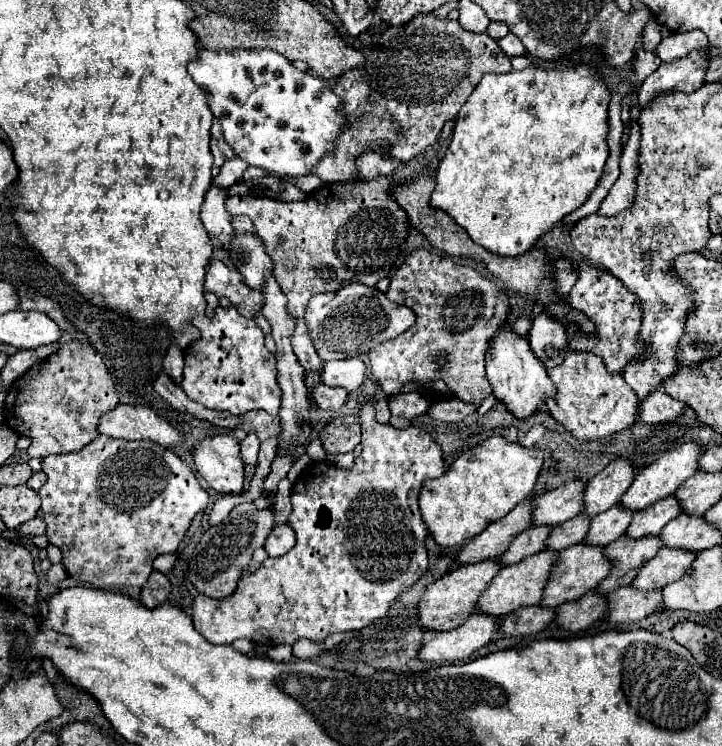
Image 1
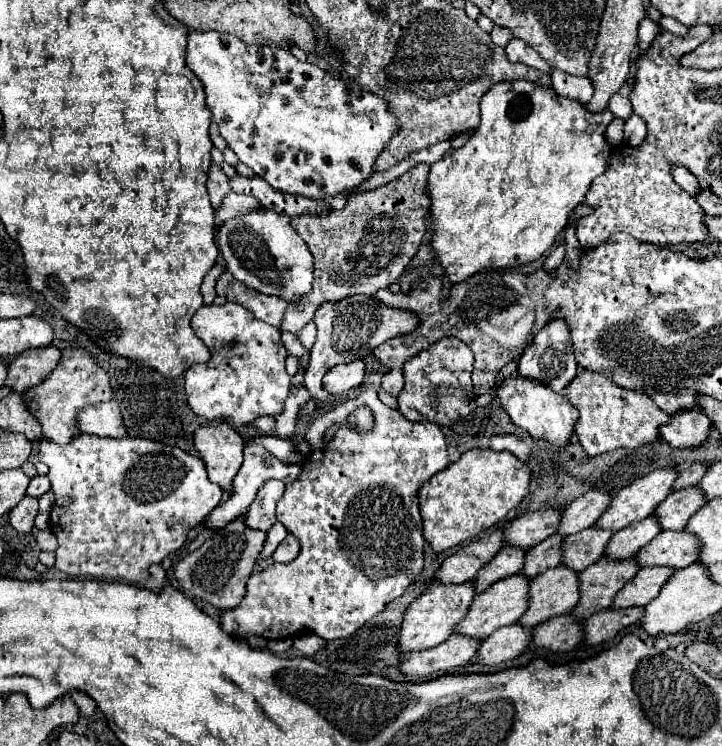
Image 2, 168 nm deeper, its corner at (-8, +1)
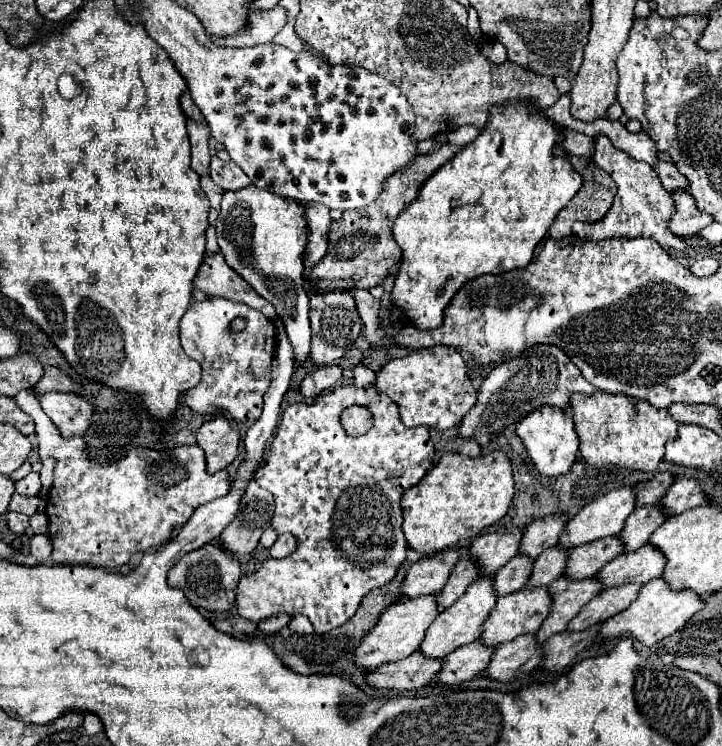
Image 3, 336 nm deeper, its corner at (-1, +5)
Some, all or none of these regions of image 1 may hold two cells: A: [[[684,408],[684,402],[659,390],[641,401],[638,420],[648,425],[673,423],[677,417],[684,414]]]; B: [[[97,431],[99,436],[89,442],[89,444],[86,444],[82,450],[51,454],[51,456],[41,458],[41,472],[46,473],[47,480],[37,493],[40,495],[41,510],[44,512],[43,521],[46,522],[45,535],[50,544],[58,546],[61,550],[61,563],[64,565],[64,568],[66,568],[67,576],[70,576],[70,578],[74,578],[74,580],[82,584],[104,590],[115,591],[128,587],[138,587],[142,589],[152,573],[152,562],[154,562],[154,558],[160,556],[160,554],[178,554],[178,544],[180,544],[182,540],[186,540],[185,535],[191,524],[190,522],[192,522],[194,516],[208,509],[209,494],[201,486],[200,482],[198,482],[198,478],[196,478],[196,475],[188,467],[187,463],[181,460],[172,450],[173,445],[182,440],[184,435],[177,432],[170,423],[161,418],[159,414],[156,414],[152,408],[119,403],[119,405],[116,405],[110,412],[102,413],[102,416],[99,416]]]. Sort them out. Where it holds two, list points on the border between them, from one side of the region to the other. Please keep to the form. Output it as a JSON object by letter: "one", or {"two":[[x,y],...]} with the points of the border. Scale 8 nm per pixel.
{"A":"one","B":{"two":[[99,435],[109,435],[118,439],[153,440],[164,447],[171,448]]}}

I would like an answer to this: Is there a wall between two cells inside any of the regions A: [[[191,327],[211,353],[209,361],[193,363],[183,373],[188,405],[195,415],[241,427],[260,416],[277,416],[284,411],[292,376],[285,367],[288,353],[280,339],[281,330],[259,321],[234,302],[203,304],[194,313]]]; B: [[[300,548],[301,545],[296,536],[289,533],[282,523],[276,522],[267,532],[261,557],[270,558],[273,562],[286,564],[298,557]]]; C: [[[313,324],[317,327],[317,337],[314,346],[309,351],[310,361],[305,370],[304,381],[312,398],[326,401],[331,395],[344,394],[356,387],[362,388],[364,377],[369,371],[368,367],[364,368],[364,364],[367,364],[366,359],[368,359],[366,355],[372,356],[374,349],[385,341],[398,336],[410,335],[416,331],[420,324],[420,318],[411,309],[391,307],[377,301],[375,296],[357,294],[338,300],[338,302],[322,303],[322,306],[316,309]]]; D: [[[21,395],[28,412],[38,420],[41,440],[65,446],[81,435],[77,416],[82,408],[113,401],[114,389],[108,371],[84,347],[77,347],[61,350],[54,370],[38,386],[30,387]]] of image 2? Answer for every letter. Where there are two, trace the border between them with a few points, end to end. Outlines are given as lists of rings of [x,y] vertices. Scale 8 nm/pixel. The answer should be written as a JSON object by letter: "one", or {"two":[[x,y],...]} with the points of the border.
{"A":"one","B":{"two":[[288,532],[273,550],[271,558]]},"C":{"two":[[365,360],[357,359],[334,365],[321,380],[323,388],[331,394]]},"D":"one"}

